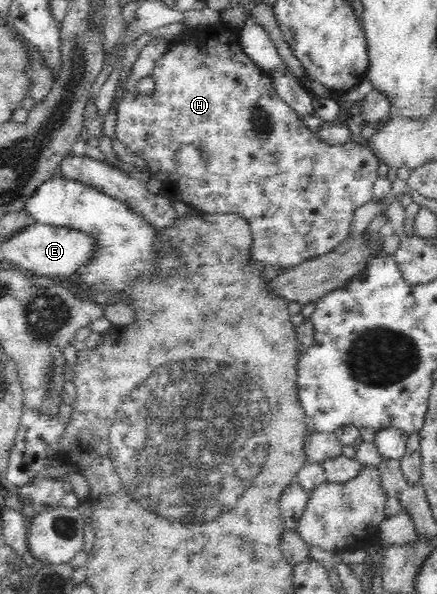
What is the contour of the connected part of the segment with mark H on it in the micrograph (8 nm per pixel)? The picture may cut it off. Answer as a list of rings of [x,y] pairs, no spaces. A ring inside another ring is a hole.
[[[215,22],[213,27],[194,27],[189,31],[189,35],[180,36],[170,44],[165,53],[155,63],[152,69],[151,79],[155,83],[153,93],[139,93],[137,87],[131,87],[124,101],[118,105],[118,118],[116,120],[116,139],[123,142],[130,151],[139,155],[147,164],[148,171],[155,179],[162,183],[161,191],[171,199],[171,201],[182,201],[188,206],[204,214],[225,214],[233,213],[247,220],[250,225],[252,241],[250,243],[251,260],[257,263],[259,267],[281,267],[286,270],[303,261],[319,257],[324,253],[335,249],[343,241],[348,239],[351,233],[351,221],[355,215],[355,210],[373,199],[373,185],[379,179],[380,159],[371,151],[367,145],[361,145],[357,142],[349,142],[341,145],[331,145],[325,140],[319,138],[317,132],[309,130],[305,125],[303,118],[282,99],[276,87],[276,81],[272,75],[257,66],[251,57],[244,51],[244,46],[240,43],[240,33],[242,29],[232,27],[228,23]],[[183,145],[195,145],[201,151],[201,159],[205,162],[203,165],[191,167],[179,161],[175,161],[177,151],[181,151]]]

